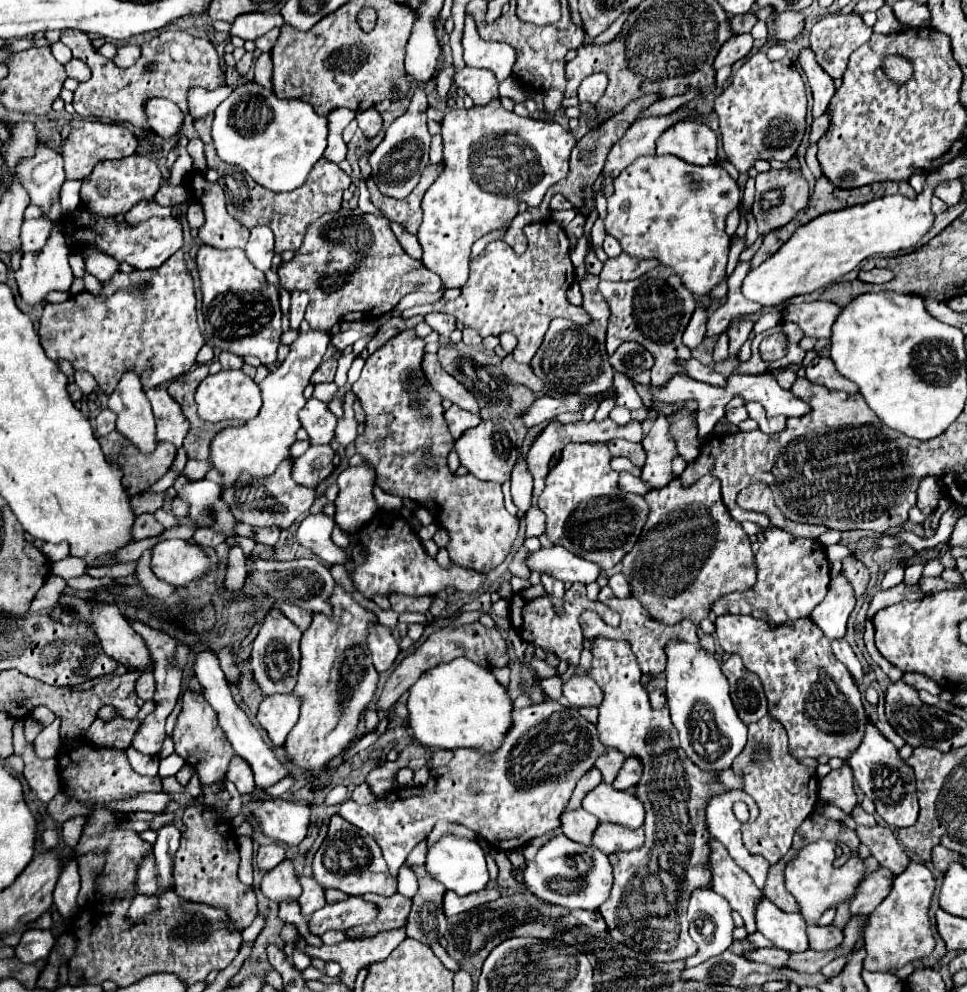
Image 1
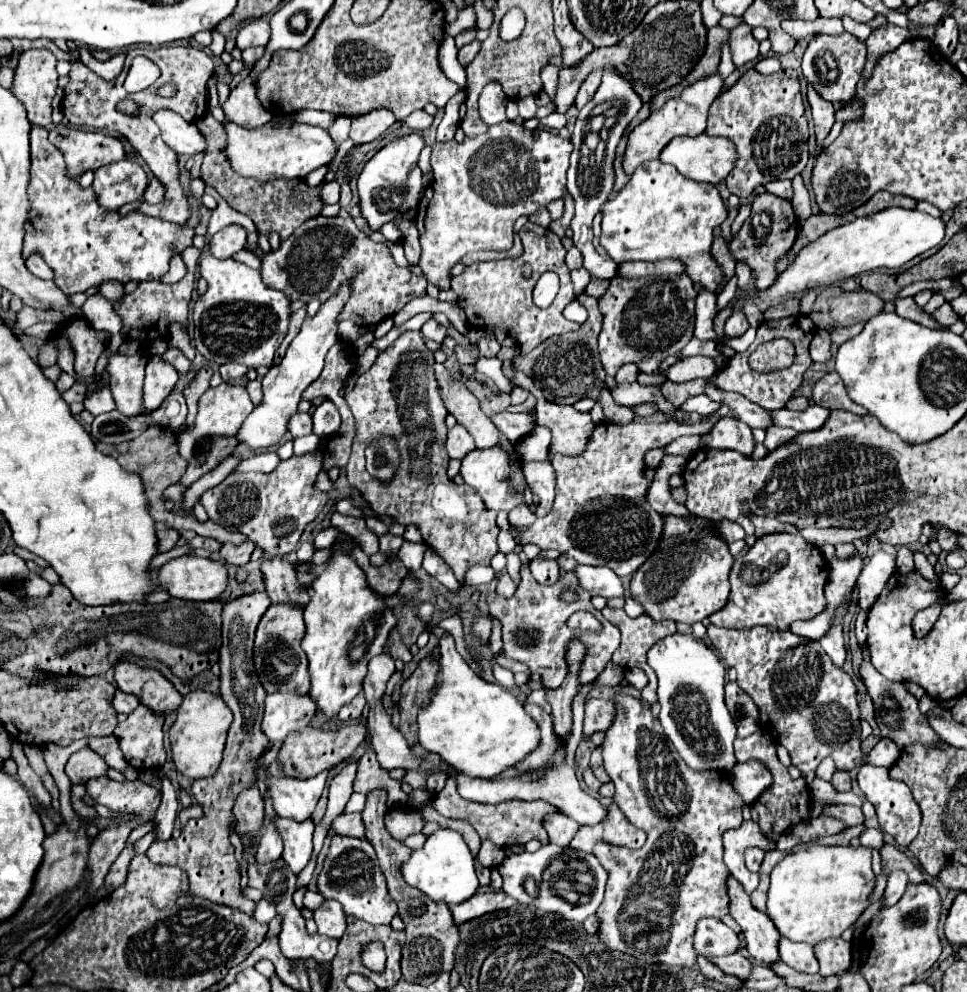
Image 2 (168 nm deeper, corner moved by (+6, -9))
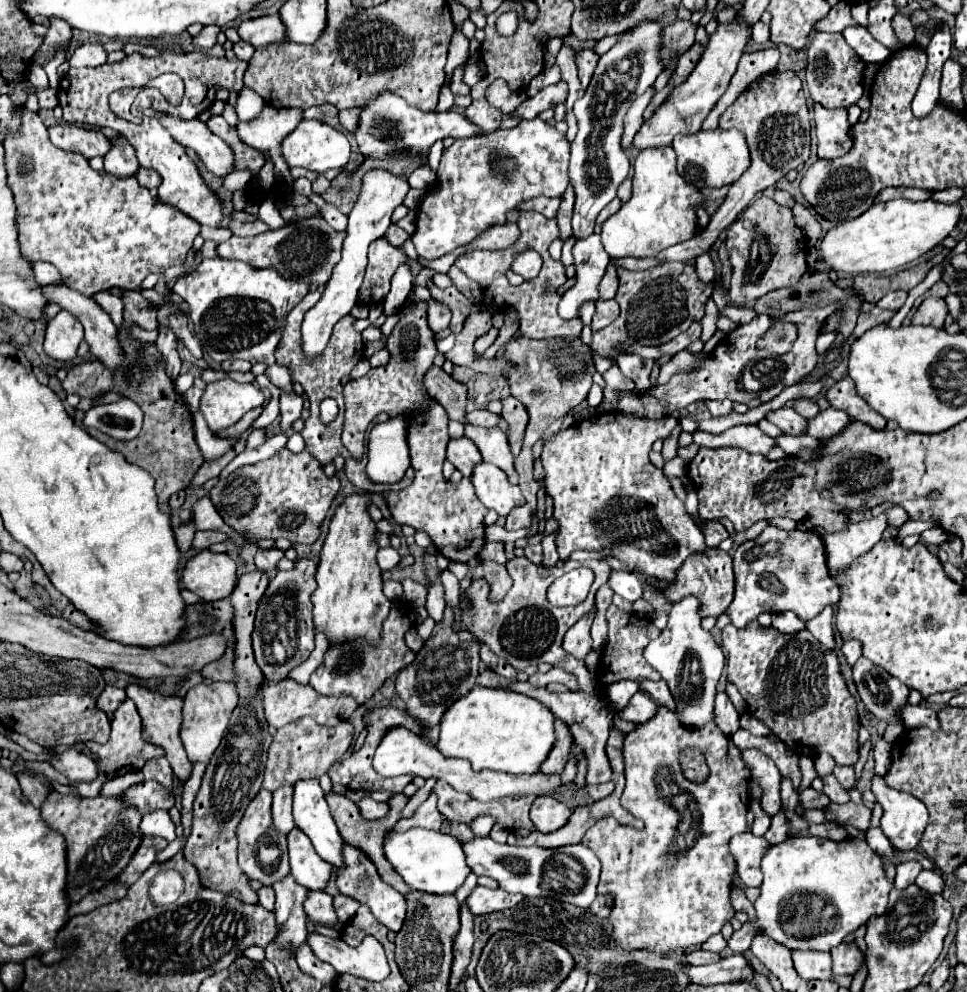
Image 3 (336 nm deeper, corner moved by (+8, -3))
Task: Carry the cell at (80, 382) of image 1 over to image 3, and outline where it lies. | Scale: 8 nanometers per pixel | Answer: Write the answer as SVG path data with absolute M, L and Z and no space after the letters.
M60 311L46 323L44 351L52 359L72 361L76 357L76 349L82 339L84 339L82 323L78 323L78 319L72 313Z

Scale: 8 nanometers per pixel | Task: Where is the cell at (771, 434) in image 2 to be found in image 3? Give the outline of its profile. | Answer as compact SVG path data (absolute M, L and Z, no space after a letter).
M800 433L800 435L780 435L774 439L778 447L782 447L786 453L798 453L798 457L814 457L814 451L822 441Z

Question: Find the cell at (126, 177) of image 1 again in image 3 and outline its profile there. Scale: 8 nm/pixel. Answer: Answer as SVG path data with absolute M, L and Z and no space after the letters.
M114 145L104 157L104 171L114 177L132 177L140 169L132 145Z

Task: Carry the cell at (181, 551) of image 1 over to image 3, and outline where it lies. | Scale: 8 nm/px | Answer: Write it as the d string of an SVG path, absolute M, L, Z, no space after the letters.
M200 551L186 561L180 573L180 585L202 597L204 601L218 601L228 597L236 581L236 563L226 553Z

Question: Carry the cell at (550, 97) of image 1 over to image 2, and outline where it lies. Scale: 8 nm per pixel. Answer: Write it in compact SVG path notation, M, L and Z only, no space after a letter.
M548 65L542 71L542 83L544 83L544 91L550 95L550 99L554 99L556 95L556 87L558 87L558 71L560 67L556 65Z

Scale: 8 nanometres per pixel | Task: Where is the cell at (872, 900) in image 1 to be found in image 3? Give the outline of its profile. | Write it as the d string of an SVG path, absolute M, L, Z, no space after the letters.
M906 861L896 867L896 889L906 889L914 883L916 875L920 873L922 865L918 861Z

